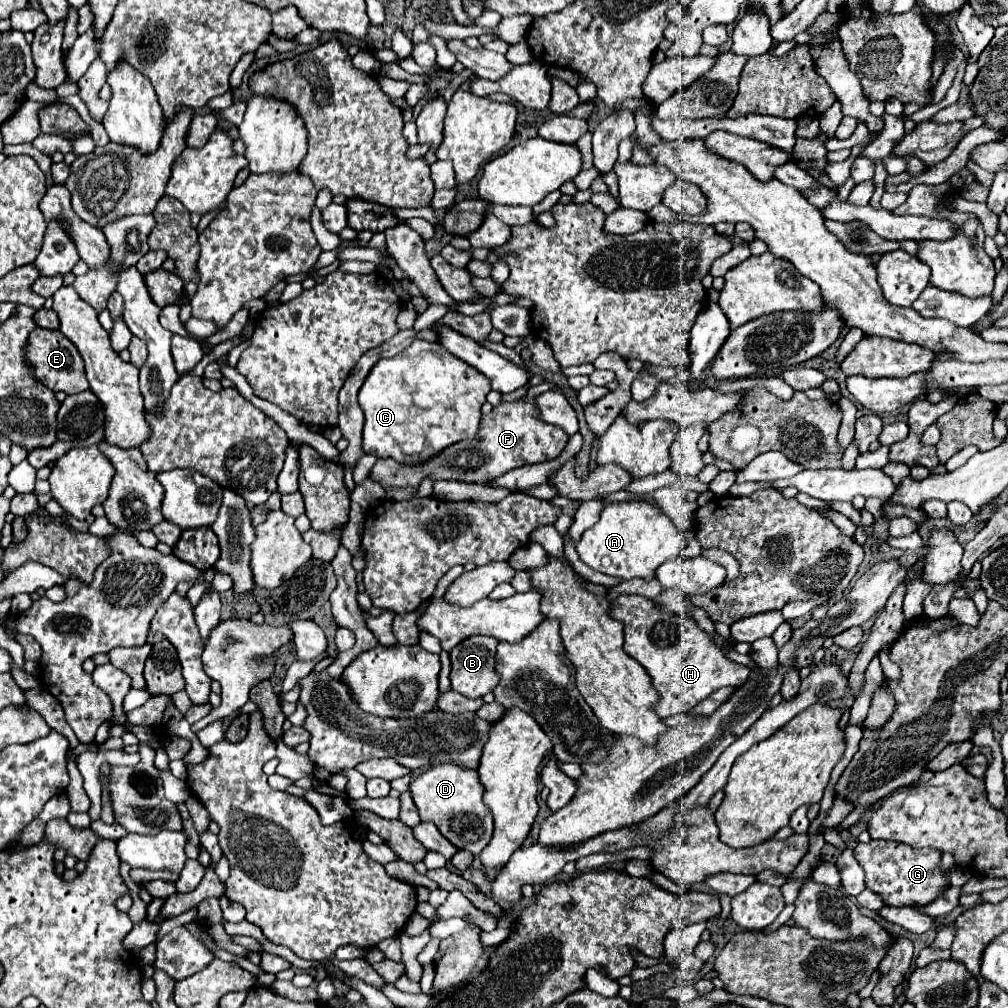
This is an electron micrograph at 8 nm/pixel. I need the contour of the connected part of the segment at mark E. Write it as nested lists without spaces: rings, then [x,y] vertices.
[[[37,327],[35,333],[29,335],[29,347],[27,347],[25,357],[35,367],[37,379],[43,381],[43,385],[47,385],[49,389],[65,391],[67,395],[81,393],[81,391],[89,389],[89,381],[85,377],[85,369],[83,369],[83,359],[79,355],[77,347],[61,331]]]

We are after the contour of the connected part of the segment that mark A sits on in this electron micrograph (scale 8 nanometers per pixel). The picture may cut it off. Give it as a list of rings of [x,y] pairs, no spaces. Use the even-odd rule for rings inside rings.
[[[625,501],[605,505],[597,525],[583,533],[577,553],[591,569],[629,581],[635,577],[653,579],[655,569],[667,559],[673,559],[673,555],[679,555],[683,547],[683,533],[657,505],[647,501]]]

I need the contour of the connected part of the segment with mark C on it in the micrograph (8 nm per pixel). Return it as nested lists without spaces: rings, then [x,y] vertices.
[[[415,339],[407,349],[403,349],[403,353],[379,361],[359,391],[359,405],[365,413],[363,449],[367,453],[377,453],[379,457],[395,457],[395,461],[421,461],[437,455],[439,449],[445,449],[447,445],[473,439],[479,431],[481,405],[489,391],[491,383],[483,373],[447,353],[439,343]]]

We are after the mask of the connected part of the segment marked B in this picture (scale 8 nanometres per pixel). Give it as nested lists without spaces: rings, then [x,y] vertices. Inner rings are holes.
[[[475,635],[451,649],[451,687],[455,691],[477,699],[497,687],[497,643],[499,641],[493,637]]]

